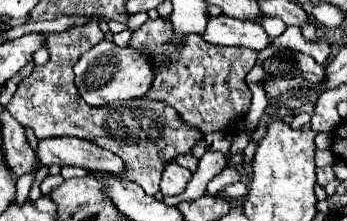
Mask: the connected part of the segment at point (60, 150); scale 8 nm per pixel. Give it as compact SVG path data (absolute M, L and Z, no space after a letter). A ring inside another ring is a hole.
M46 138L38 142L38 160L42 166L82 166L86 170L96 170L96 172L118 172L122 170L122 160L108 152L102 150L100 146L94 146L88 140L80 138Z

